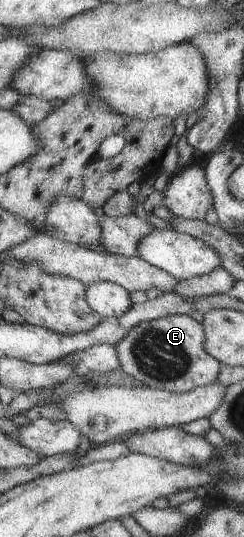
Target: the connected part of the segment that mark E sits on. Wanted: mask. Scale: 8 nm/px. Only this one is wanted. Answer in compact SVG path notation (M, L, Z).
M170 314L135 325L115 344L121 369L142 386L167 392L189 392L217 381L222 367L203 346L203 325L191 316Z

